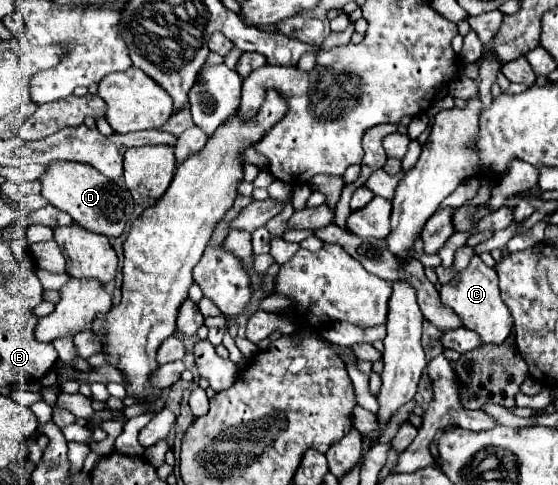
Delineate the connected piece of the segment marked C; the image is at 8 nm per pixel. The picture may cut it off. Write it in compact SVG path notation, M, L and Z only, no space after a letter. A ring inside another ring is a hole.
M473 257L471 263L459 273L457 281L447 283L439 291L441 301L451 307L463 321L463 327L477 331L483 343L503 343L513 329L513 317L499 295L499 279L495 269L487 267L479 257Z

